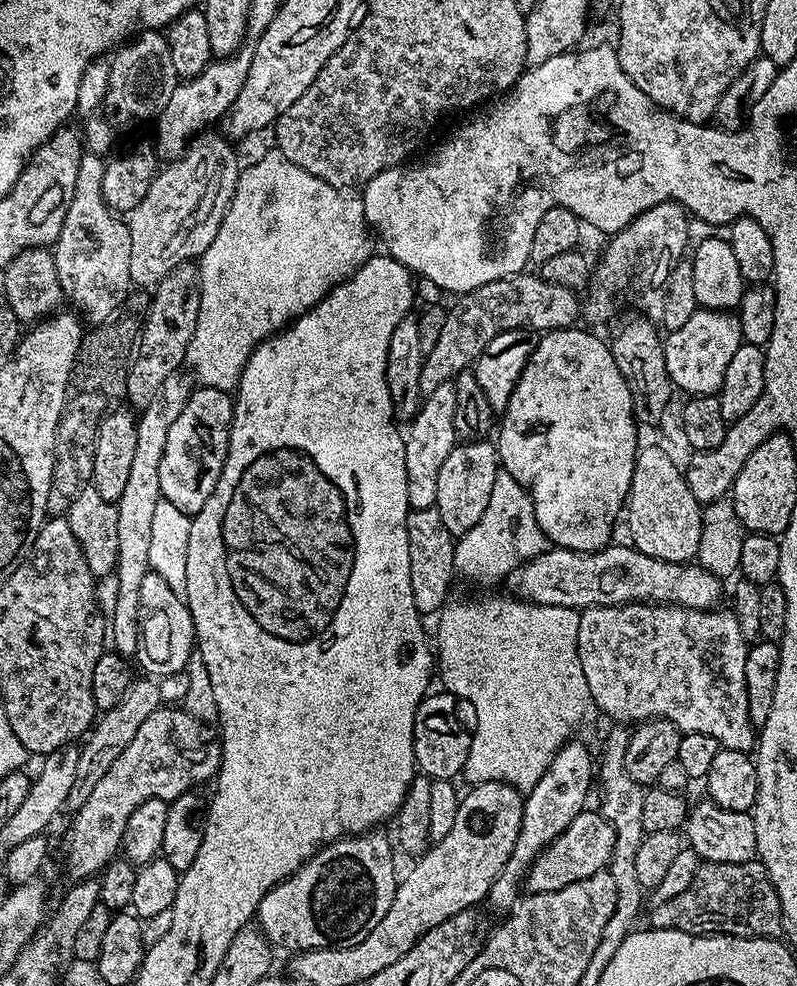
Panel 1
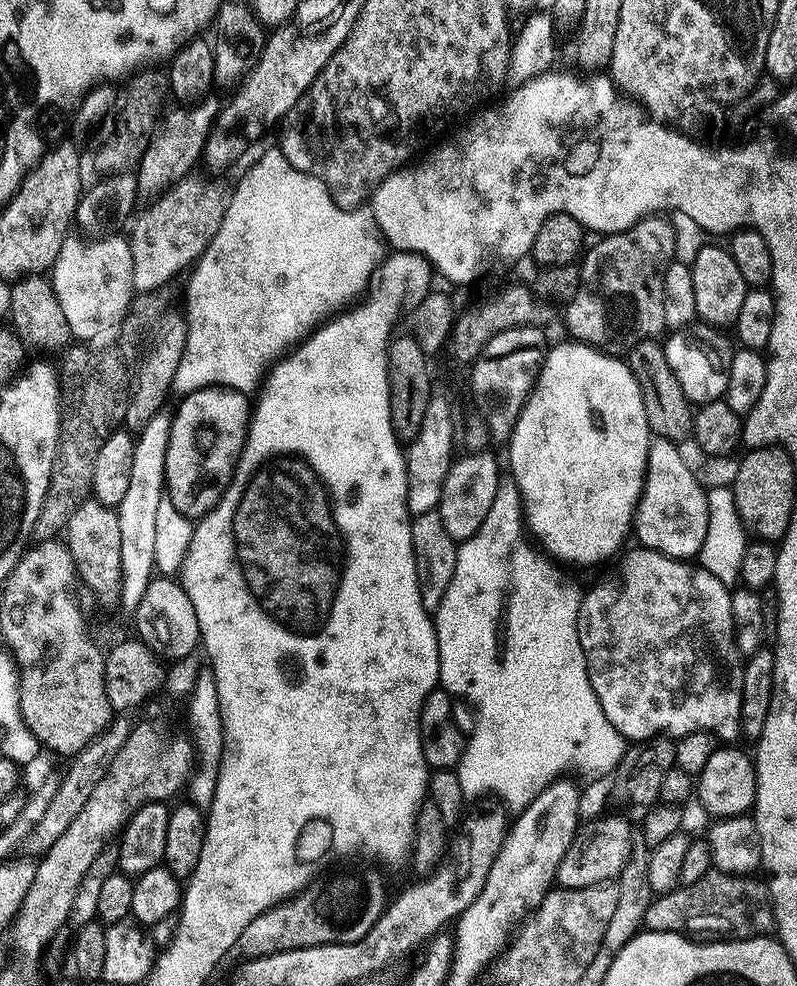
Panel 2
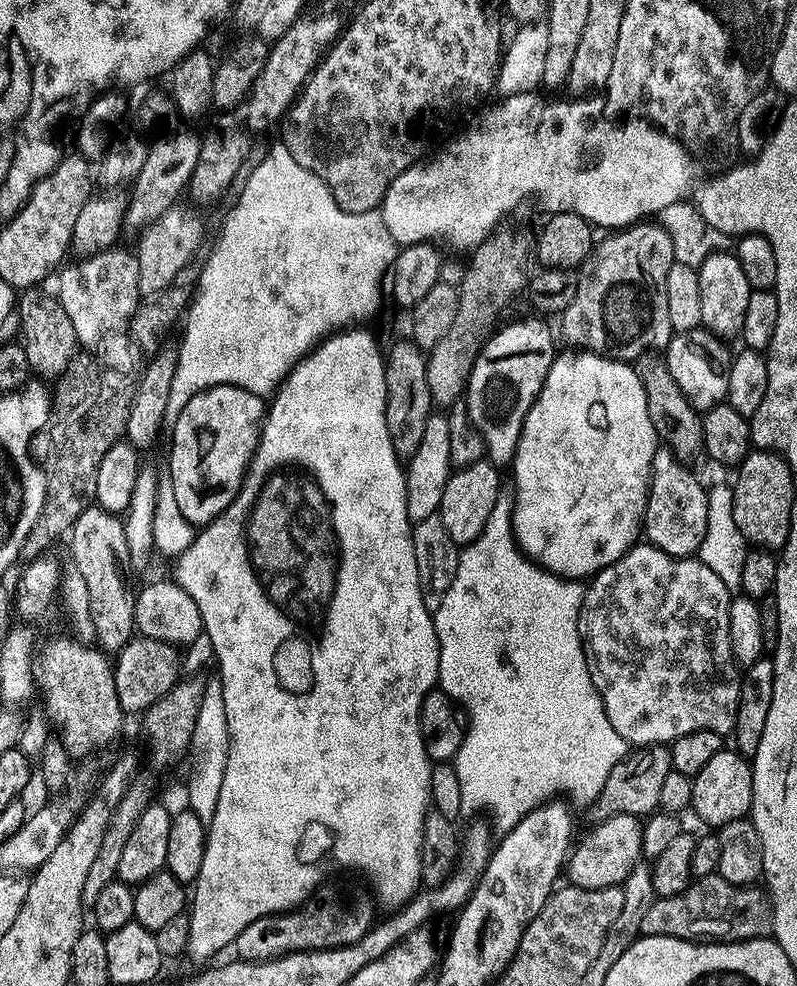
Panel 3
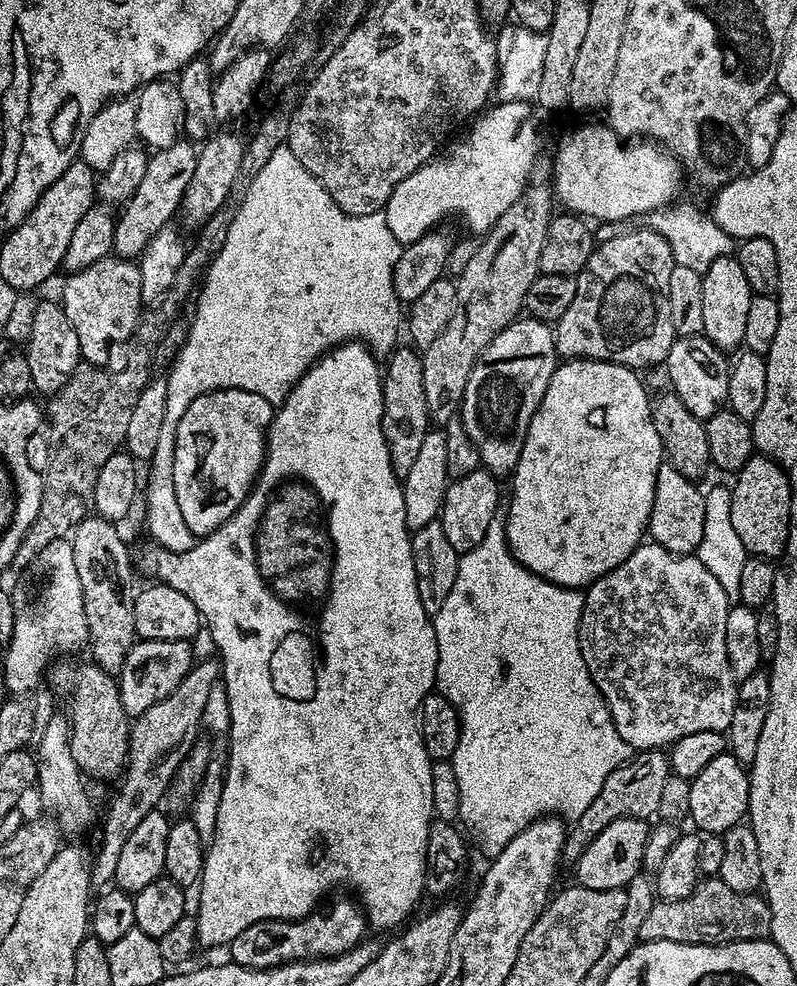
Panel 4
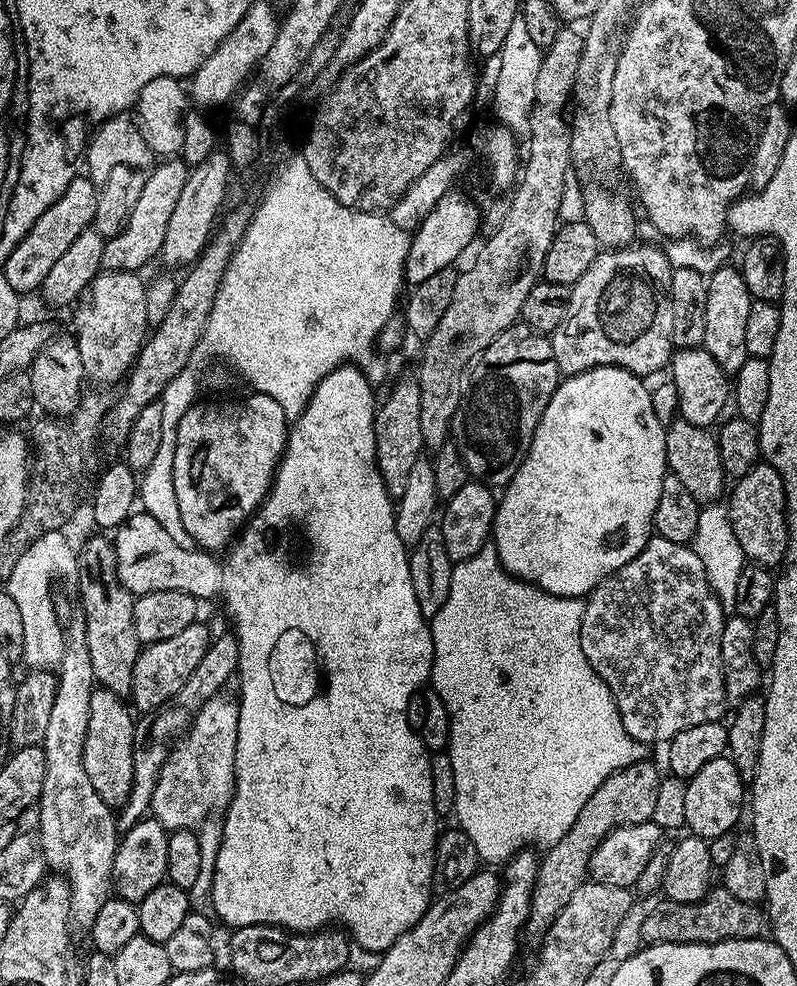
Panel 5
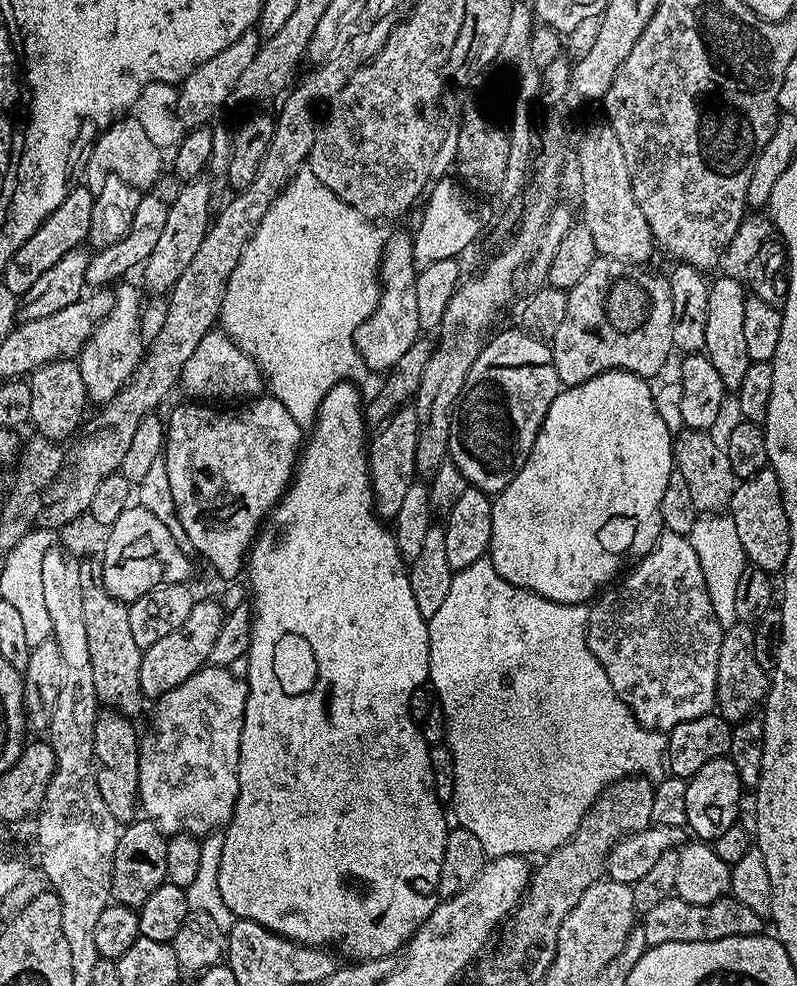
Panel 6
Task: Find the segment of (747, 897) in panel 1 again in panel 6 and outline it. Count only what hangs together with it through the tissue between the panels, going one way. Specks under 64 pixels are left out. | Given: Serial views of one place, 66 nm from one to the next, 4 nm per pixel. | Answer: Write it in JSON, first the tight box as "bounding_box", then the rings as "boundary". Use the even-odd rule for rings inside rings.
{"bounding_box":[638,894,765,946],"boundary":[[[730,894],[709,904],[686,902],[678,895],[667,896],[651,910],[642,913],[638,927],[646,934],[649,946],[666,942],[718,942],[735,936],[758,936],[765,931],[765,917],[754,914],[750,906],[738,902]]]}

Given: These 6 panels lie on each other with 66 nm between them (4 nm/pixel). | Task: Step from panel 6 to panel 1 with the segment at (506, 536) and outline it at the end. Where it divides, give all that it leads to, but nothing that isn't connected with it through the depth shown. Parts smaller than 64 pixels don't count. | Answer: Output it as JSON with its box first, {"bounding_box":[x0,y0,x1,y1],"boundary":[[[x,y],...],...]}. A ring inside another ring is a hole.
{"bounding_box":[498,326,638,552],"boundary":[[[580,326],[558,328],[555,332],[546,332],[540,336],[538,346],[534,350],[534,354],[530,354],[530,358],[514,386],[514,394],[502,414],[501,420],[504,421],[501,424],[499,421],[498,455],[503,471],[509,472],[532,495],[534,514],[538,518],[538,526],[542,526],[546,538],[555,547],[569,548],[575,552],[597,552],[613,543],[612,527],[615,526],[616,519],[619,516],[621,519],[622,509],[625,507],[628,498],[628,491],[632,485],[632,475],[634,474],[634,462],[638,451],[638,443],[636,444],[638,421],[632,411],[632,395],[628,389],[628,383],[622,378],[622,374],[614,362],[611,347],[605,341],[603,344],[594,333],[583,332],[582,328]]]}

